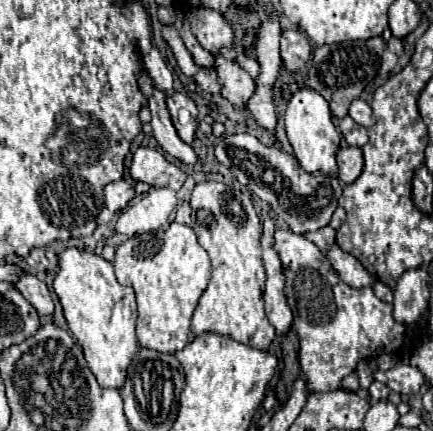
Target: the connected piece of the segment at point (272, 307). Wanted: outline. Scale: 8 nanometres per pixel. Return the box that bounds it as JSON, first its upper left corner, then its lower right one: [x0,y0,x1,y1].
[262,218,292,334]

